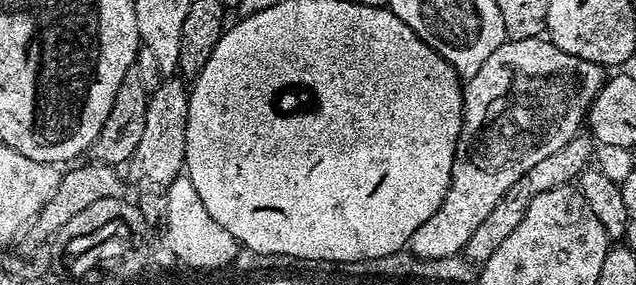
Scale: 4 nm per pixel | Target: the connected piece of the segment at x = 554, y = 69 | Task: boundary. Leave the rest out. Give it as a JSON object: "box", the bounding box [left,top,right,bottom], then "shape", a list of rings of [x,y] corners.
{"box":[407,36,587,261],"shape":[[[544,36],[532,37],[531,39],[519,39],[518,41],[506,40],[495,51],[491,51],[491,55],[487,58],[487,63],[483,63],[483,67],[479,67],[479,71],[475,71],[473,77],[468,78],[463,85],[463,96],[461,99],[461,134],[457,140],[455,147],[455,159],[451,167],[451,183],[447,187],[447,195],[443,199],[443,203],[439,203],[439,211],[435,211],[435,215],[431,215],[431,219],[427,219],[427,223],[423,223],[423,227],[419,227],[419,231],[415,231],[415,235],[411,235],[407,246],[408,252],[413,252],[414,258],[430,261],[431,259],[443,259],[444,257],[458,256],[464,250],[465,244],[471,239],[471,235],[479,228],[479,223],[487,219],[487,215],[494,210],[495,205],[503,195],[507,194],[507,189],[521,175],[526,174],[535,166],[535,163],[542,162],[549,155],[555,154],[560,148],[563,148],[573,137],[578,136],[582,132],[583,126],[587,121],[587,97],[585,101],[585,69],[587,62],[579,59],[575,55],[567,55],[567,51],[563,51],[558,45],[554,45],[552,41]]]}

